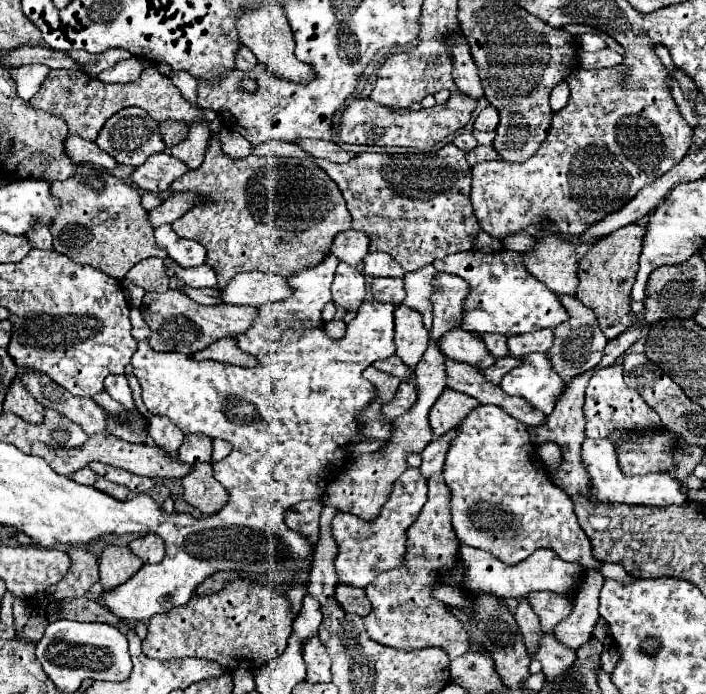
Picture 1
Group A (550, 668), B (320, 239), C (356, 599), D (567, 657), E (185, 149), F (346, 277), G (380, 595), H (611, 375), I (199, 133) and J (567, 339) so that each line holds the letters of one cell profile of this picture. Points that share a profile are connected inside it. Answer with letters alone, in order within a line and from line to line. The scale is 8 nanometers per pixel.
A D
B
C
E I
F
G
H
J

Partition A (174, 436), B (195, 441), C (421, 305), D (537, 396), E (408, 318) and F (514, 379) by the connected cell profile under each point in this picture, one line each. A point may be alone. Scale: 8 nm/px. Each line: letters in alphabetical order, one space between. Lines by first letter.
A
B
C
D F
E

